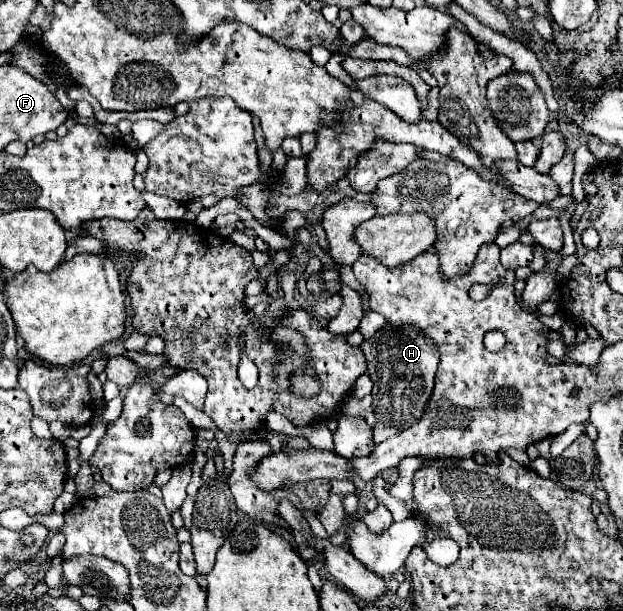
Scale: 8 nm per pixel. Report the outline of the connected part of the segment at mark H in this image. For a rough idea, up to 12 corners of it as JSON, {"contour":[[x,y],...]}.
{"contour":[[413,325],[363,341],[379,445],[421,417],[439,351]]}

